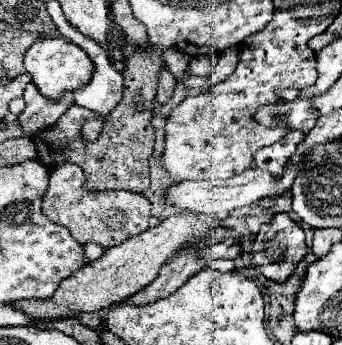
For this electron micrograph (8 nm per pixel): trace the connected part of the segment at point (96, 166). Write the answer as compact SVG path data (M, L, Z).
M147 45L135 47L127 57L123 71L125 89L119 105L105 117L103 131L95 141L89 141L83 135L83 125L97 117L97 113L83 109L79 105L71 105L59 121L39 133L35 133L33 143L37 149L37 161L41 161L49 171L71 161L79 165L85 173L85 189L87 191L115 191L127 189L133 193L145 193L149 189L149 155L153 151L155 129L151 125L153 119L153 99L157 91L157 75L165 69L165 61L161 59L167 47Z

